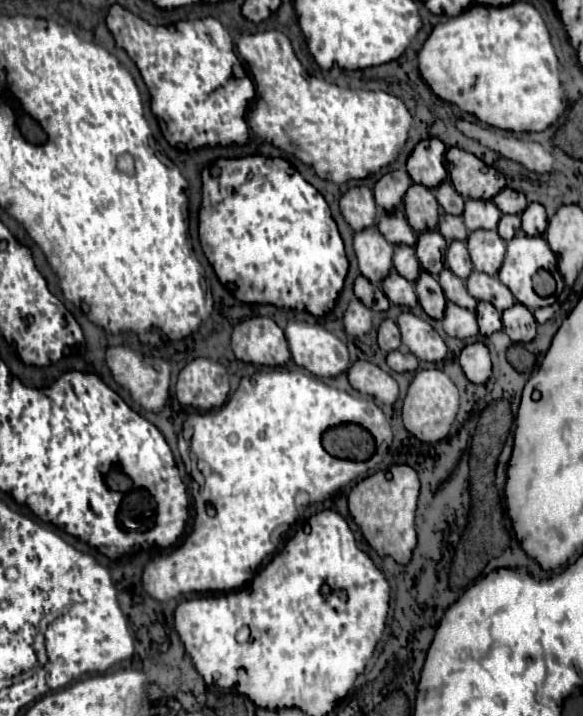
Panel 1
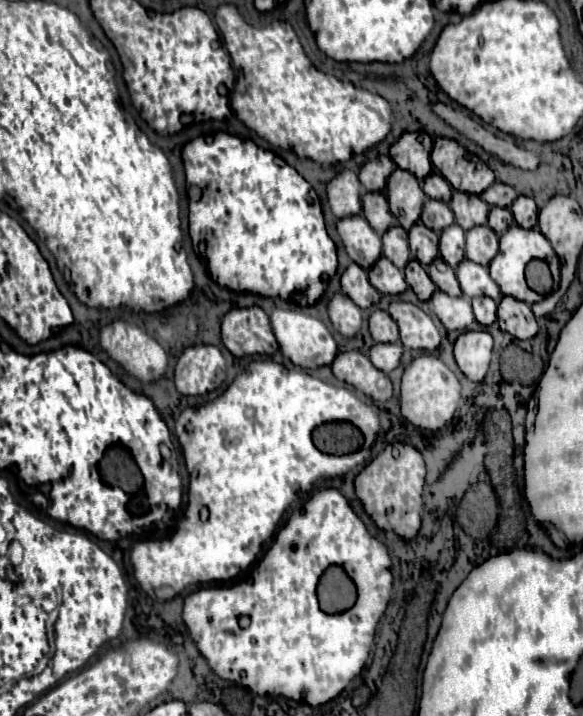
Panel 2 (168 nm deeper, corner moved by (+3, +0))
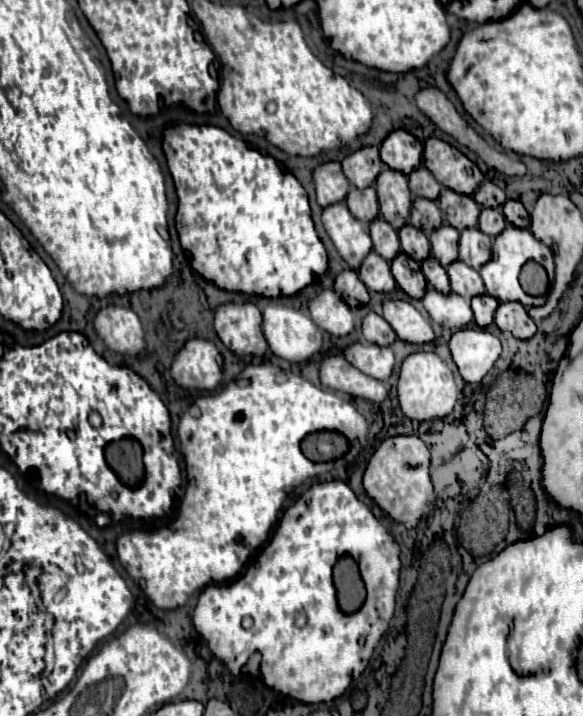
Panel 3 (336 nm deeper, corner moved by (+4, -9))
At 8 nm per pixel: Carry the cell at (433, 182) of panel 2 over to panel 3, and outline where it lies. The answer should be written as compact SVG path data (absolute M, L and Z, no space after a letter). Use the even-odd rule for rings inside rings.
M419 166L417 170L413 170L407 178L409 178L409 188L413 196L421 196L433 202L439 198L441 186L425 166Z

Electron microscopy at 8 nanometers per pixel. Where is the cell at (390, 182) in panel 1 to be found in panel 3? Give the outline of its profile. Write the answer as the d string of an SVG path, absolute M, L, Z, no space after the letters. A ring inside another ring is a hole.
M361 148L355 154L347 156L343 162L343 172L347 180L355 188L367 188L375 184L375 178L383 170L383 162L379 158L379 148Z

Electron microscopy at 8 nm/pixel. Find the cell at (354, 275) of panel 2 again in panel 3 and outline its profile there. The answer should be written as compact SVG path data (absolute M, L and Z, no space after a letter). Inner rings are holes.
M345 270L335 280L335 292L347 302L351 308L359 308L369 304L369 292L365 284L359 280L355 270Z

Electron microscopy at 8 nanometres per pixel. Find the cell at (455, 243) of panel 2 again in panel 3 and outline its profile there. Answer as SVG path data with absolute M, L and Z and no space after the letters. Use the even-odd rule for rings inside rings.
M443 224L431 234L431 254L441 262L443 268L451 266L451 262L459 256L459 230Z

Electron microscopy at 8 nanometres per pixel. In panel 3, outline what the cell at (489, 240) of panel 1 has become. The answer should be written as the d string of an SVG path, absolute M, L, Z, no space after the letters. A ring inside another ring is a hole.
M467 228L459 238L459 260L475 270L481 270L481 266L491 260L491 248L493 242L487 234L479 228Z

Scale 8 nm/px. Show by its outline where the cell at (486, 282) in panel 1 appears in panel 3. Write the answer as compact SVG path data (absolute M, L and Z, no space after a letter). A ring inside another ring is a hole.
M457 260L447 268L449 280L451 280L451 292L459 294L461 298L467 298L467 302L475 296L485 294L485 286L483 280L479 276L477 270L473 270L471 266L467 266L465 262Z

